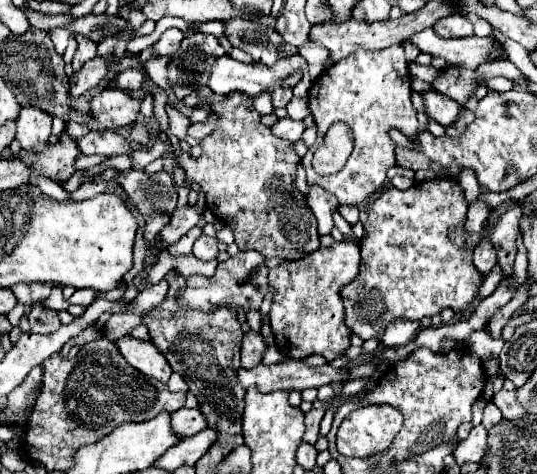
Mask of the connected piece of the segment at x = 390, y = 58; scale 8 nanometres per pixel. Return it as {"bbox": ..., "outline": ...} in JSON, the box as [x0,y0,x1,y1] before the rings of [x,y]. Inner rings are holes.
{"bbox":[301,46,419,204],"outline":[[[391,46],[377,52],[355,50],[349,58],[325,68],[309,90],[309,110],[317,124],[317,140],[301,160],[307,170],[307,182],[335,194],[339,204],[365,204],[385,186],[387,170],[395,166],[395,144],[387,130],[399,128],[409,138],[419,130],[417,110],[411,104],[411,76],[403,48]],[[333,122],[345,122],[351,126],[355,134],[355,148],[343,170],[331,176],[321,176],[313,170],[311,158]]]}

